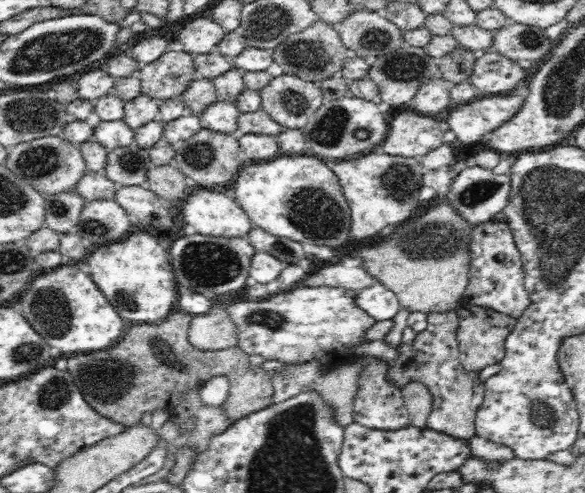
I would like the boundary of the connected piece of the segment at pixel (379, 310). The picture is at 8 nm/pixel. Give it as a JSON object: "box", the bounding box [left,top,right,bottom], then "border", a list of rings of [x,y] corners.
{"box":[356,282,402,322],"border":[[[380,282],[358,290],[356,305],[377,322],[393,320],[402,309],[395,293]]]}

